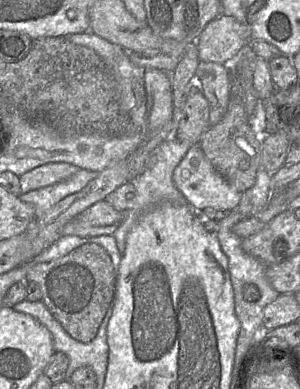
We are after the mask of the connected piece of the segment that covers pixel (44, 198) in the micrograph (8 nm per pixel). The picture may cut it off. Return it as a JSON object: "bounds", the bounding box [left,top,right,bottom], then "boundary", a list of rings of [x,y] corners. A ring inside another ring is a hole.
{"bounds":[18,169,98,218],"boundary":[[[80,169],[64,181],[23,193],[18,198],[34,207],[36,218],[65,197],[82,190],[98,173]]]}

